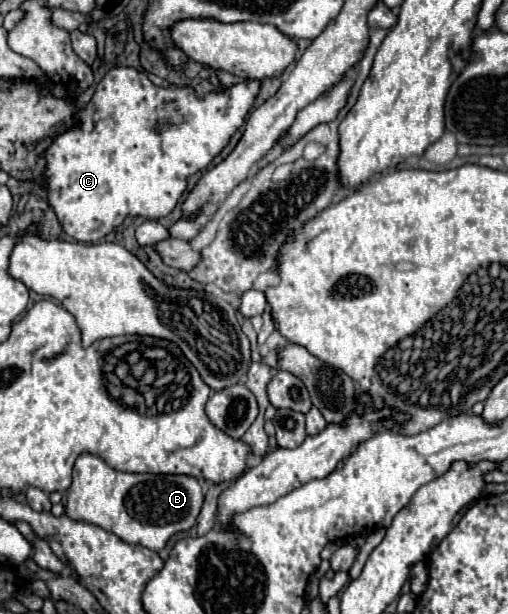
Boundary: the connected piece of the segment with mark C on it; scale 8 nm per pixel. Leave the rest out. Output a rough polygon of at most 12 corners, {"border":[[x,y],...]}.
{"border":[[116,66],[46,150],[64,232],[168,216],[260,84]]}

